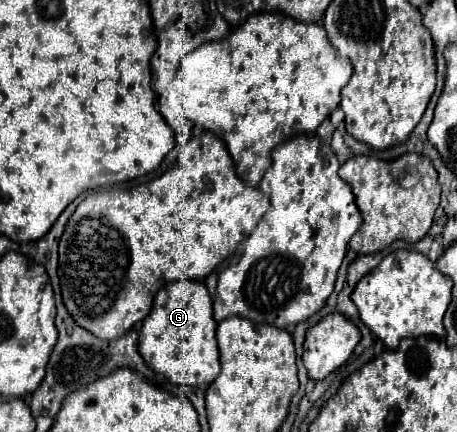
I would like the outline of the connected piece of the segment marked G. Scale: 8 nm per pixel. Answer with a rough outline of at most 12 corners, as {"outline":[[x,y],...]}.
{"outline":[[168,282],[140,330],[148,368],[206,390],[220,374],[204,282]]}

